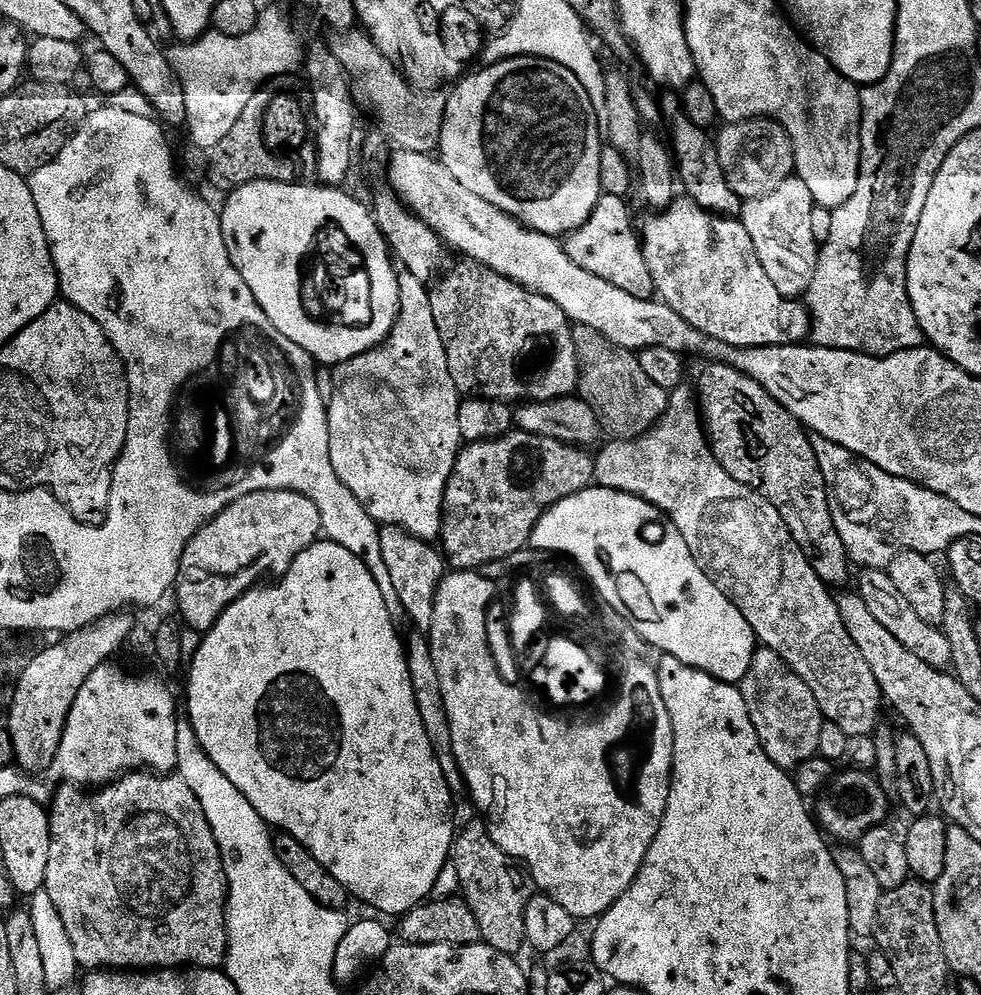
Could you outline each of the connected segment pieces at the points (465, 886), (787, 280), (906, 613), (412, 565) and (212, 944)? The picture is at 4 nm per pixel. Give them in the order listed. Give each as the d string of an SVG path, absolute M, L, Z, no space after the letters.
M473 818L467 821L461 828L464 829L461 832L459 829L455 833L452 842L450 863L456 868L462 899L470 906L474 918L478 918L478 930L480 931L481 941L499 952L516 954L516 951L520 947L524 948L526 944L524 936L526 925L523 919L526 918L527 904L534 895L533 889L530 887L529 877L526 875L525 869L517 861L507 856L493 842L483 819Z
M795 174L784 180L782 186L770 190L770 194L743 201L738 219L746 226L746 234L750 234L750 242L754 242L758 262L762 262L762 270L766 270L770 282L778 286L778 294L789 298L803 297L814 278L816 267L822 262L822 256L816 249L816 212L818 205L814 194L810 194L810 186Z
M867 568L859 574L861 576L858 580L859 587L856 588L857 593L869 607L870 614L894 635L894 638L902 644L904 651L913 659L926 663L930 668L947 669L953 663L953 658L950 643L944 632L939 627L926 624L918 617L900 590L897 590L885 569Z
M384 526L380 528L382 558L386 558L386 567L390 570L390 579L394 582L394 600L404 607L406 615L412 619L412 628L425 634L431 633L434 618L434 602L440 591L440 581L446 575L446 560L439 551L432 550L427 540L420 540L403 532L400 528Z
M148 770L129 772L111 784L97 787L87 796L77 785L65 783L55 789L50 801L50 862L46 862L43 891L50 894L54 910L62 917L62 926L70 934L74 958L84 970L191 970L219 969L228 959L228 879L224 877L218 842L210 830L206 814L194 798L194 792L179 774L153 774Z

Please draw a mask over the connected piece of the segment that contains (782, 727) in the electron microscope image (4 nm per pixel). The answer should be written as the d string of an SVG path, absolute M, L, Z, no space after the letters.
M757 647L756 653L752 655L750 670L746 670L738 687L748 704L754 730L766 754L776 765L785 770L792 770L821 751L820 731L826 727L826 721L820 715L818 702L810 686L806 686L800 675L774 650Z

